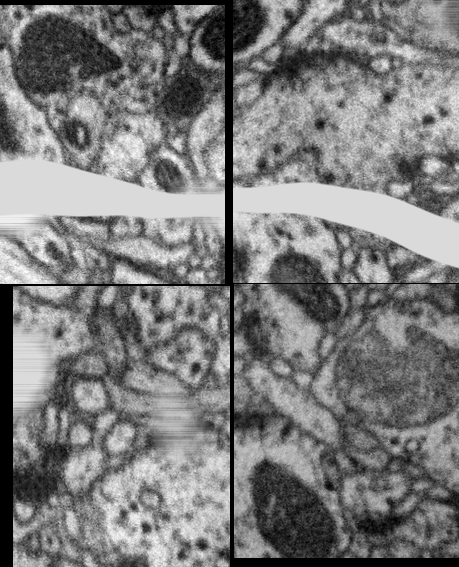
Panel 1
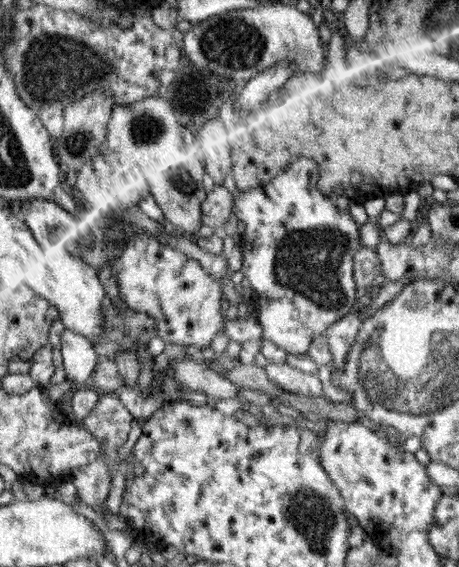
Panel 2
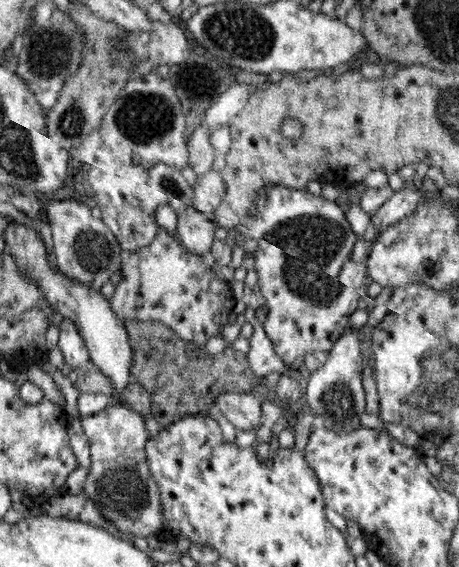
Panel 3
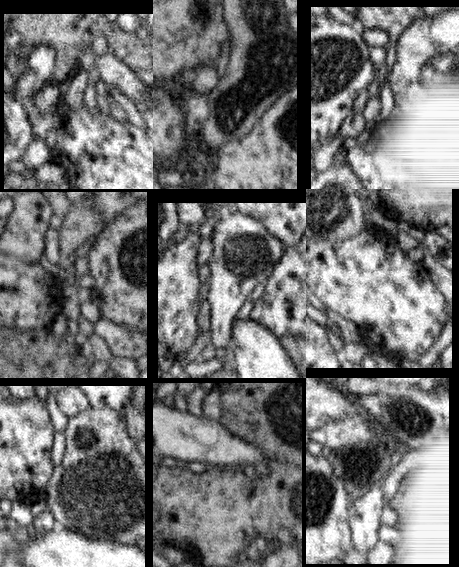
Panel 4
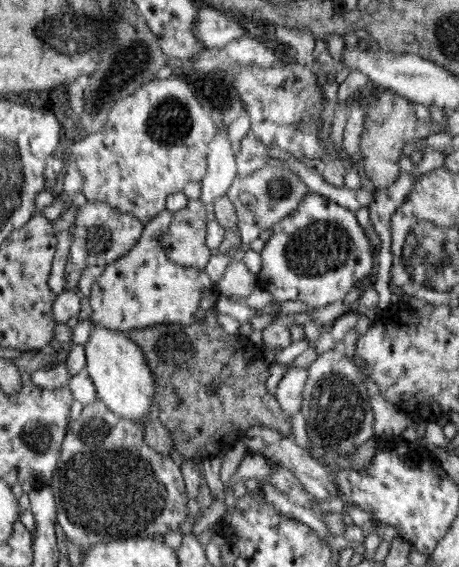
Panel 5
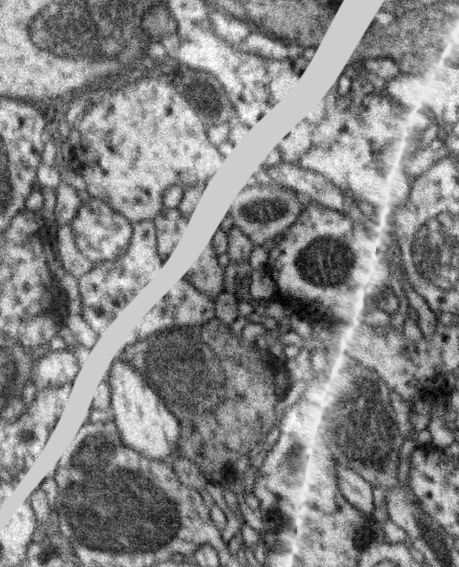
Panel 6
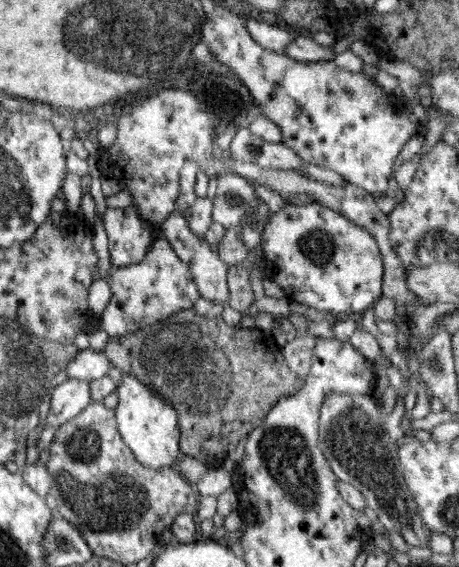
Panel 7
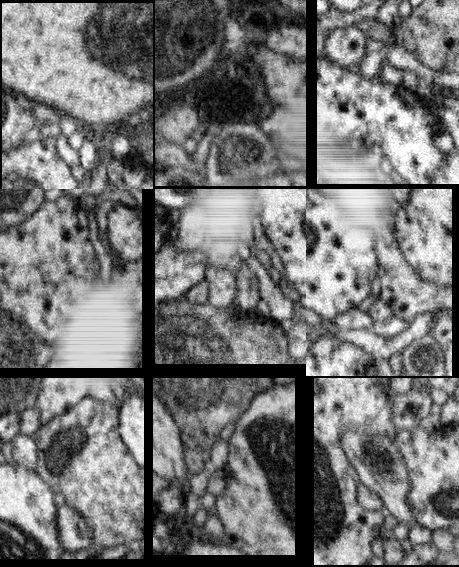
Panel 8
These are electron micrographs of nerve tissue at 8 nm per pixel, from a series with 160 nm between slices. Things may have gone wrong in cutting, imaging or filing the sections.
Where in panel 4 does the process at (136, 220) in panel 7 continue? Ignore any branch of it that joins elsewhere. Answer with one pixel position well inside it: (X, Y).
(245, 254)

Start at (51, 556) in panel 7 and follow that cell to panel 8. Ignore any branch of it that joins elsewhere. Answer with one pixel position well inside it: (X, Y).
(76, 534)

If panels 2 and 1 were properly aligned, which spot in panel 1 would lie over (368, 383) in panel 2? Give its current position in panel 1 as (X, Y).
(364, 390)

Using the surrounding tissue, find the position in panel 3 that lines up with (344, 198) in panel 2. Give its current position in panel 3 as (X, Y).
(326, 195)

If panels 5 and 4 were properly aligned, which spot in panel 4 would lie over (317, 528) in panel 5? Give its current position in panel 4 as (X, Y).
(310, 328)

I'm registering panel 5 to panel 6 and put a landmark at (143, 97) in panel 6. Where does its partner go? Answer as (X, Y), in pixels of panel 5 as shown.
(158, 99)

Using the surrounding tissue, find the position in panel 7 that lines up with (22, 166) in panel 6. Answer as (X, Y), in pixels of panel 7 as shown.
(40, 170)

